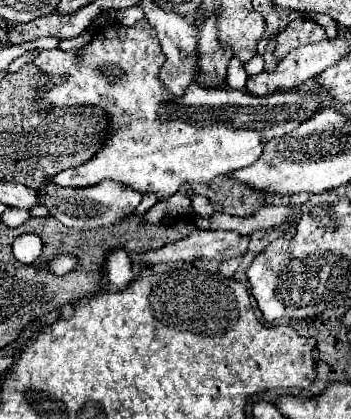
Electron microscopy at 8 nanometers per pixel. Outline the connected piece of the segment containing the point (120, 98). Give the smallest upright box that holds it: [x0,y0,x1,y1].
[35,18,323,200]

